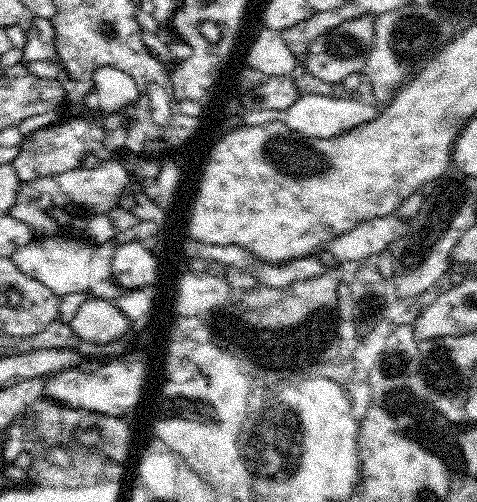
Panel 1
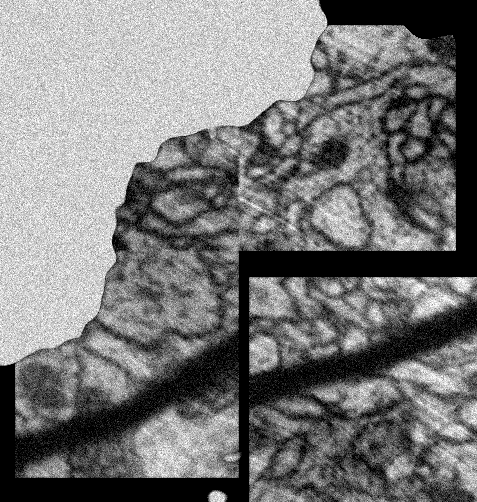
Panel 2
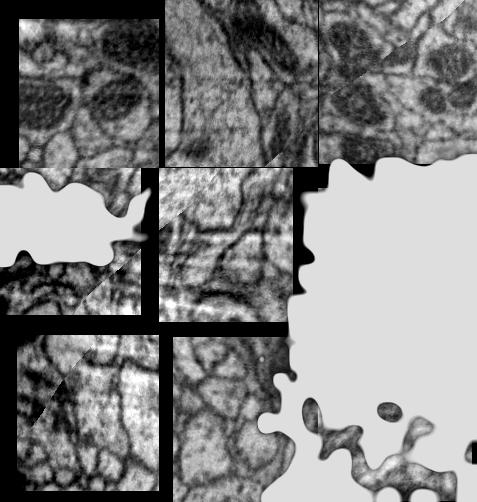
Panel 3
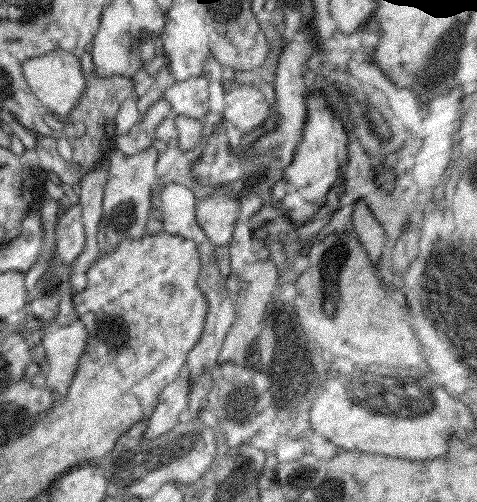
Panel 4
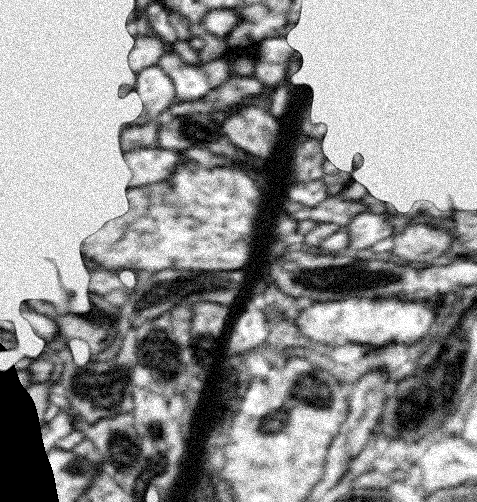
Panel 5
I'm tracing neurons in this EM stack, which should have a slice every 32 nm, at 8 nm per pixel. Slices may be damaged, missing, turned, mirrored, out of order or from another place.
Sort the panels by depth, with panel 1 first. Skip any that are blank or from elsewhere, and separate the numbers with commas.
1, 2, 4, 3, 5

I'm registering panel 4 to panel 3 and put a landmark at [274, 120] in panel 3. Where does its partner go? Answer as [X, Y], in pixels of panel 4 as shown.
[192, 381]

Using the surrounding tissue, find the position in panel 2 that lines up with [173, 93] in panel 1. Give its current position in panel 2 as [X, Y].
[277, 211]

